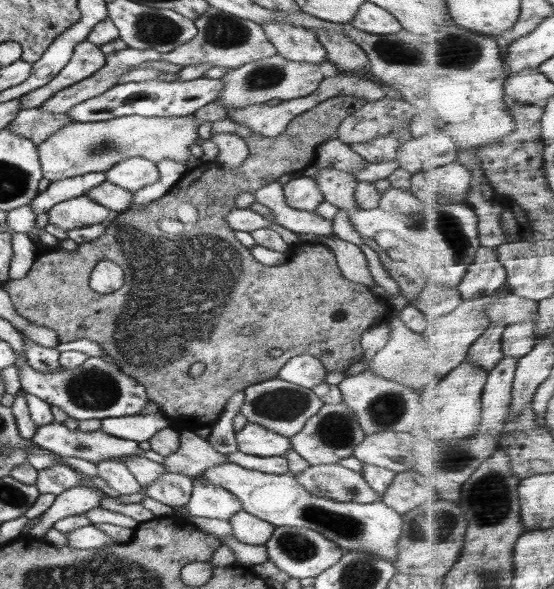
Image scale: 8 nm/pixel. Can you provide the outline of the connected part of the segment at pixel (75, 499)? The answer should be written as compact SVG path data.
M76 485L63 491L52 502L52 505L40 516L40 521L32 527L27 536L41 539L48 529L69 515L85 514L89 509L98 507L100 500L108 496L102 490L94 487Z

